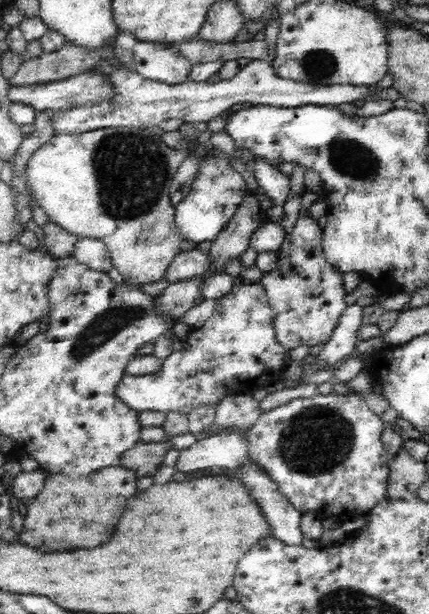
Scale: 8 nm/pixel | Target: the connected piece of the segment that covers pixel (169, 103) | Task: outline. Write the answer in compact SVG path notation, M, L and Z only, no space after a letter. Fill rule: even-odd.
M267 58L251 60L246 67L242 67L237 75L228 81L218 83L202 83L193 80L180 83L180 85L169 85L149 81L141 77L137 72L129 68L117 68L109 77L113 84L113 95L108 101L94 102L92 106L74 106L73 109L53 111L49 115L50 125L54 128L56 135L78 135L95 129L130 127L130 128L152 128L158 126L162 121L168 119L181 119L188 123L209 122L221 115L224 111L241 108L247 105L270 105L271 107L303 107L304 105L328 105L339 106L345 104L358 104L368 95L381 91L378 85L371 88L355 88L354 85L308 85L293 80L283 79L274 74L271 61Z

